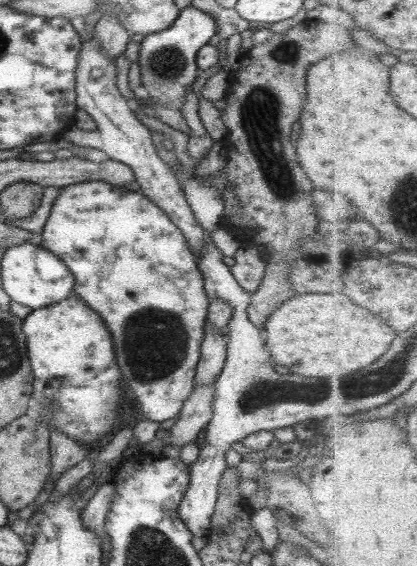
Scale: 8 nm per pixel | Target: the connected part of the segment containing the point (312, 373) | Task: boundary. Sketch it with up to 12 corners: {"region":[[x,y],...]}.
{"region":[[303,293],[266,319],[271,361],[345,377],[398,332],[345,293]]}

